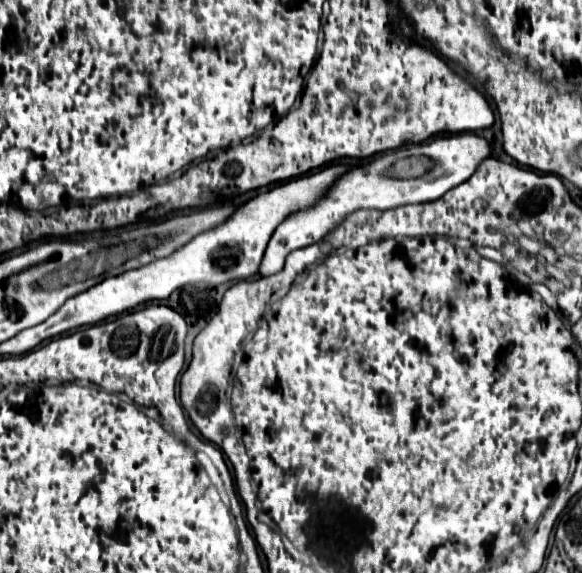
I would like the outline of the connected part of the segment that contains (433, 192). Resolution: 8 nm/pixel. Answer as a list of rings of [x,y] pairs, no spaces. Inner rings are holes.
[[[465,132],[465,134],[451,134],[451,136],[439,136],[431,142],[423,142],[423,144],[409,144],[391,152],[381,154],[377,160],[357,166],[351,172],[347,172],[345,176],[341,176],[333,188],[329,190],[329,194],[315,204],[309,210],[297,212],[295,216],[289,216],[271,236],[269,246],[265,250],[263,262],[259,266],[259,274],[261,276],[271,276],[283,270],[283,262],[287,258],[289,252],[315,244],[319,242],[329,230],[333,230],[347,214],[359,210],[359,208],[375,208],[375,210],[389,210],[389,208],[397,208],[403,204],[419,204],[419,202],[431,202],[441,198],[447,190],[459,186],[461,182],[469,180],[473,176],[473,172],[479,168],[479,164],[491,156],[491,146],[485,138]],[[413,154],[425,154],[429,158],[435,160],[435,168],[431,172],[427,172],[421,178],[415,180],[399,180],[399,178],[389,178],[385,176],[385,172],[401,158],[413,156]]]

